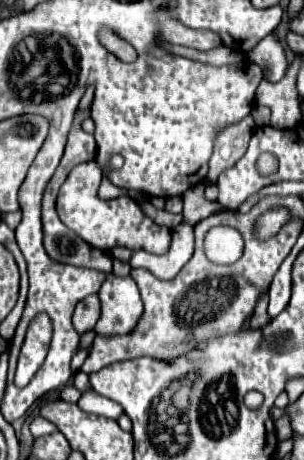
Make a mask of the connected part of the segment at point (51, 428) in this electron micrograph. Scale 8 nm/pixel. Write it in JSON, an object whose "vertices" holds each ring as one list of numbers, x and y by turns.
{"vertices":[[39,415,33,422,30,422,30,432,32,432,34,438,40,438,40,436,48,436,48,434,58,432,58,428,56,428,52,422,48,422,46,418,42,418,42,416]]}

